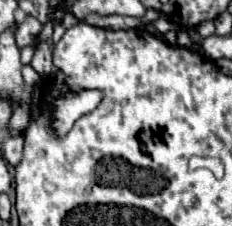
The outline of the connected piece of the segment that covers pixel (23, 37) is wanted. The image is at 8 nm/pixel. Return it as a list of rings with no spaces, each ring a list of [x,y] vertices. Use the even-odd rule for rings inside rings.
[[[26,16],[26,20],[22,24],[18,24],[18,28],[16,28],[16,44],[18,44],[18,48],[24,48],[24,46],[32,44],[34,38],[40,34],[40,30],[42,30],[42,24],[36,18]]]

